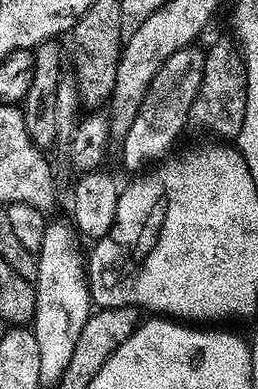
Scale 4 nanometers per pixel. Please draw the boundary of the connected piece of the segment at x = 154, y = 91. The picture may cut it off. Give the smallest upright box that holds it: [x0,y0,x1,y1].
[121,44,205,170]

